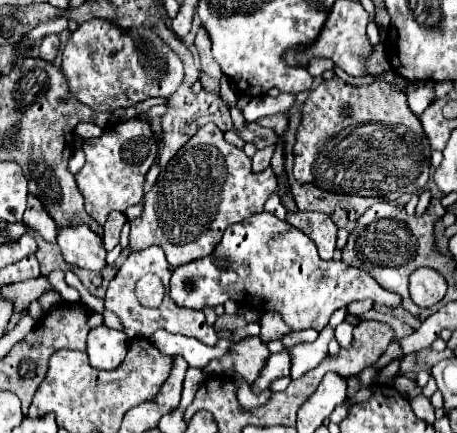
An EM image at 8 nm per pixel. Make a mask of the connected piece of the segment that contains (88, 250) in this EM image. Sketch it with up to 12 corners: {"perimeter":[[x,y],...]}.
{"perimeter":[[85,224],[57,226],[67,264],[105,266],[103,240]]}

